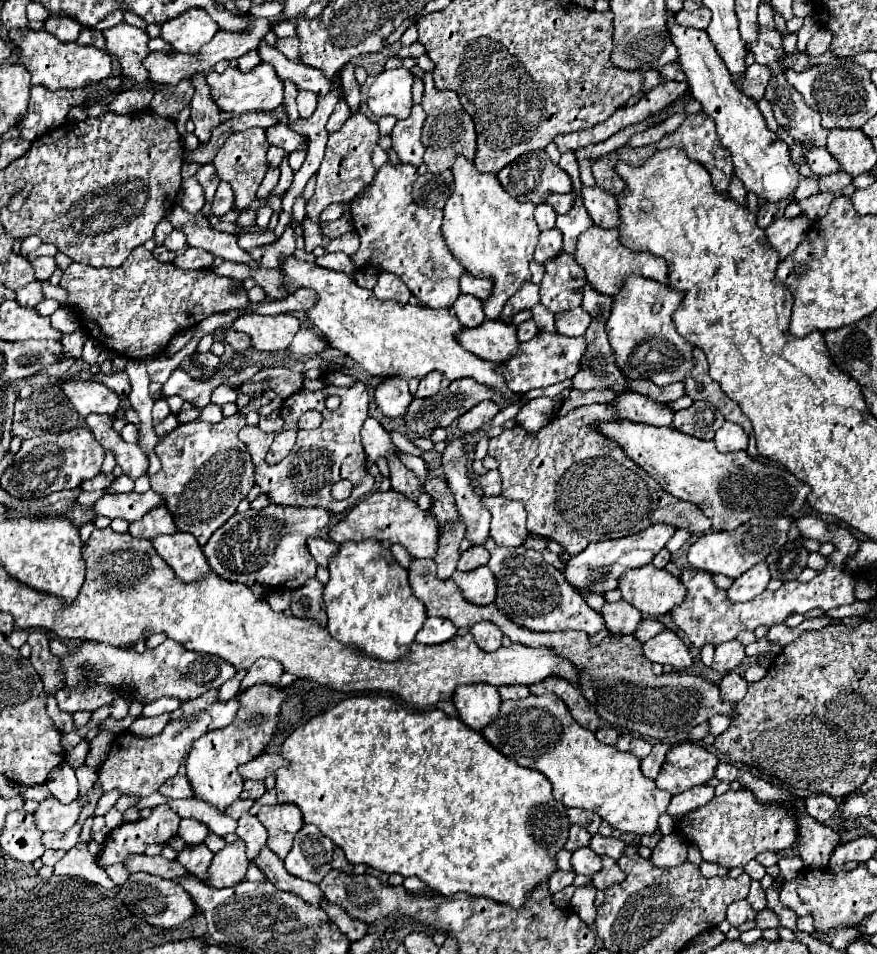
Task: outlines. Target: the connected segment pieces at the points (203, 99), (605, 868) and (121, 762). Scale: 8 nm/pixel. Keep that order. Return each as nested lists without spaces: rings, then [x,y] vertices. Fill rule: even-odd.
[[[196,73],[192,80],[192,86],[194,86],[194,98],[192,98],[192,122],[196,124],[196,136],[200,140],[200,144],[206,144],[210,140],[210,130],[214,126],[220,124],[220,114],[218,112],[218,106],[216,102],[210,98],[210,92],[208,92],[208,84],[206,84],[206,78],[201,73]]]
[[[602,856],[602,870],[600,870],[598,874],[594,874],[592,882],[594,882],[594,886],[596,886],[598,890],[604,892],[606,888],[610,888],[610,886],[622,882],[624,878],[626,878],[626,876],[624,876],[624,872],[618,868],[616,860]]]
[[[232,698],[228,702],[214,702],[202,712],[196,712],[192,716],[182,716],[178,720],[170,720],[166,724],[166,728],[152,738],[136,736],[132,732],[116,734],[110,754],[108,754],[106,762],[102,764],[102,768],[98,770],[96,786],[102,788],[104,792],[118,788],[122,794],[132,794],[132,796],[140,796],[140,798],[150,796],[152,792],[158,790],[158,786],[162,786],[162,782],[166,782],[168,778],[174,778],[178,774],[178,768],[186,760],[192,742],[210,730],[228,726],[236,716],[238,706],[240,704],[236,698]]]

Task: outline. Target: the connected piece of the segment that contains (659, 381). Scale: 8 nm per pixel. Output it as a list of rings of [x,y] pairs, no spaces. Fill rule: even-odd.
[[[630,276],[622,290],[612,296],[610,318],[606,320],[608,342],[614,350],[614,360],[628,380],[652,380],[656,386],[666,386],[682,380],[694,366],[692,344],[686,342],[672,322],[672,314],[682,302],[682,292],[668,290],[664,284],[642,276]],[[662,352],[662,364],[660,364]]]

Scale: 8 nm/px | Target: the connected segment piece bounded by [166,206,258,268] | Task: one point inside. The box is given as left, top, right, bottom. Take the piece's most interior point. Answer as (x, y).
(200, 234)

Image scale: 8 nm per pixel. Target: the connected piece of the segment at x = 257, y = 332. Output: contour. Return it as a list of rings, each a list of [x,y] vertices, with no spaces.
[[[244,314],[232,324],[232,328],[248,334],[252,348],[278,352],[290,346],[294,334],[300,328],[300,322],[292,314],[276,314],[276,316]]]

